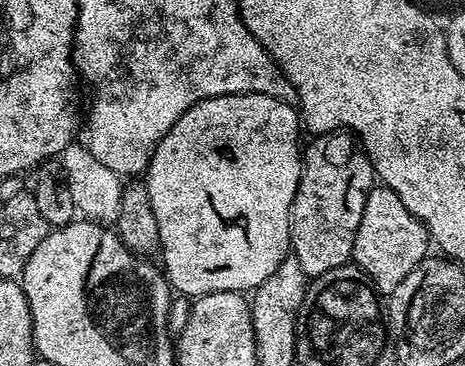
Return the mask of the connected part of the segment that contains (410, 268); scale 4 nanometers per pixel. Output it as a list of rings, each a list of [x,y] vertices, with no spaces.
[[[384,184],[374,185],[363,208],[363,220],[359,220],[359,232],[355,232],[352,261],[373,283],[378,295],[388,296],[415,272],[417,265],[430,253],[431,239],[427,228],[411,212],[407,212],[403,200],[395,196]]]

